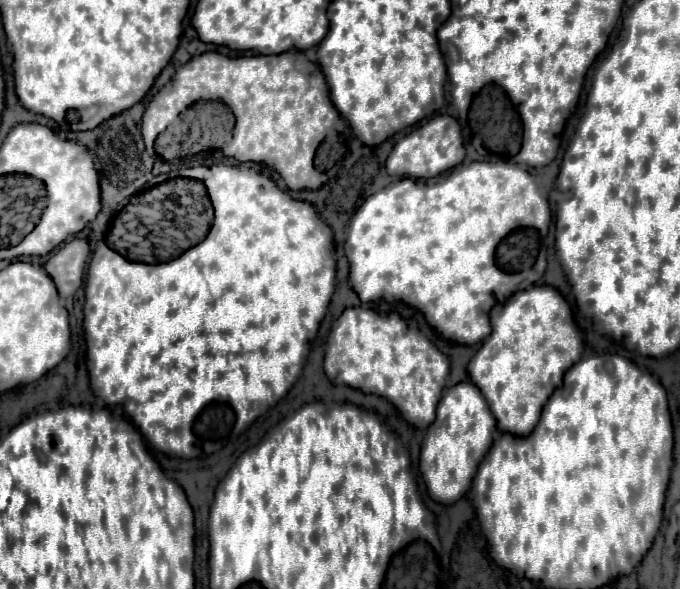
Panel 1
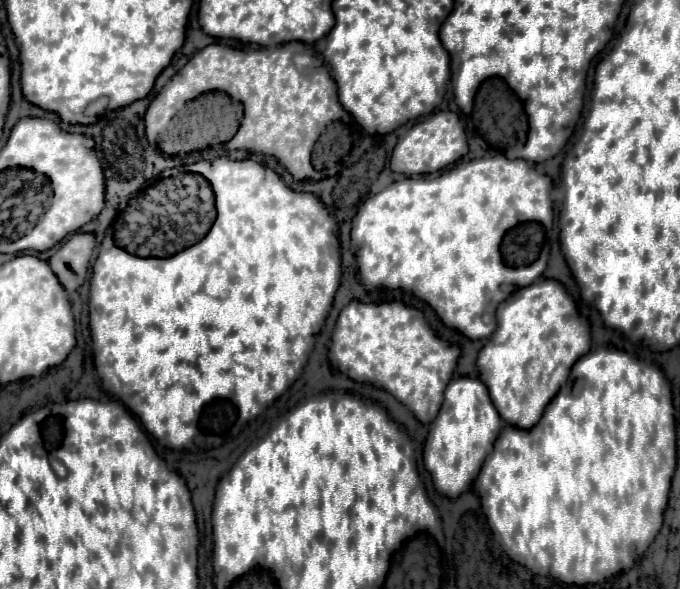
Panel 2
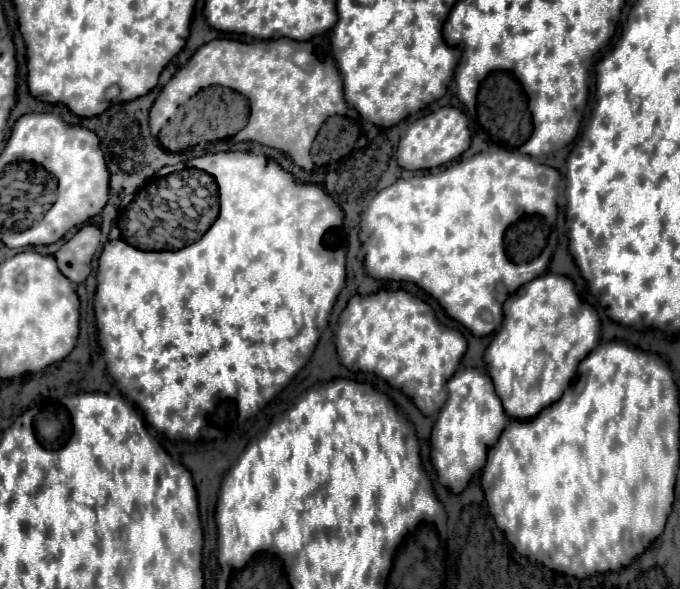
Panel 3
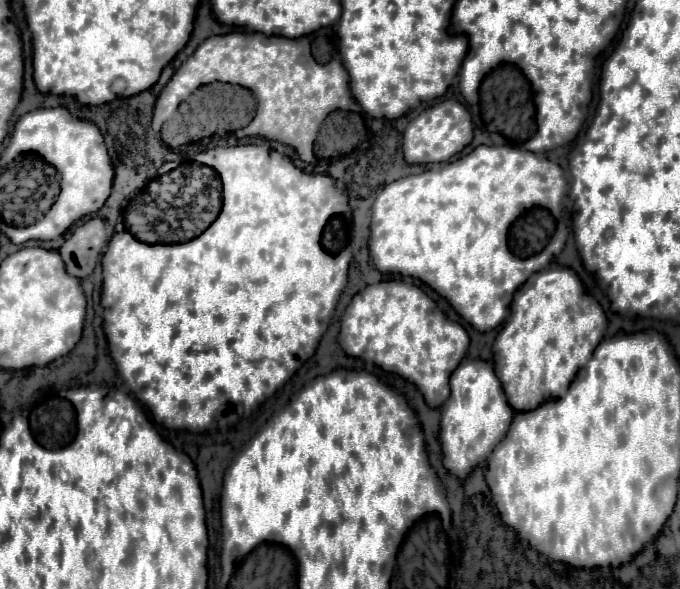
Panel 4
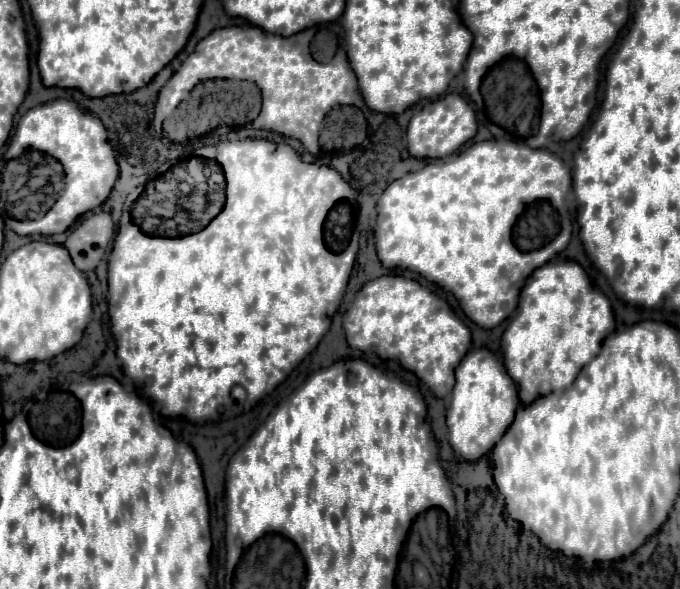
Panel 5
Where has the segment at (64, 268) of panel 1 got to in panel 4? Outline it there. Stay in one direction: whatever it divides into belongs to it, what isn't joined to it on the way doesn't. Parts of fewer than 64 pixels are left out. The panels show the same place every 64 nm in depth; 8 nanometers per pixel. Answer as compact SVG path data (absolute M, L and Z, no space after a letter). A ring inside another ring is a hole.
M96 216L80 224L60 248L66 270L76 278L92 274L96 262L100 260L100 254L106 248L106 242L108 234L104 218Z

